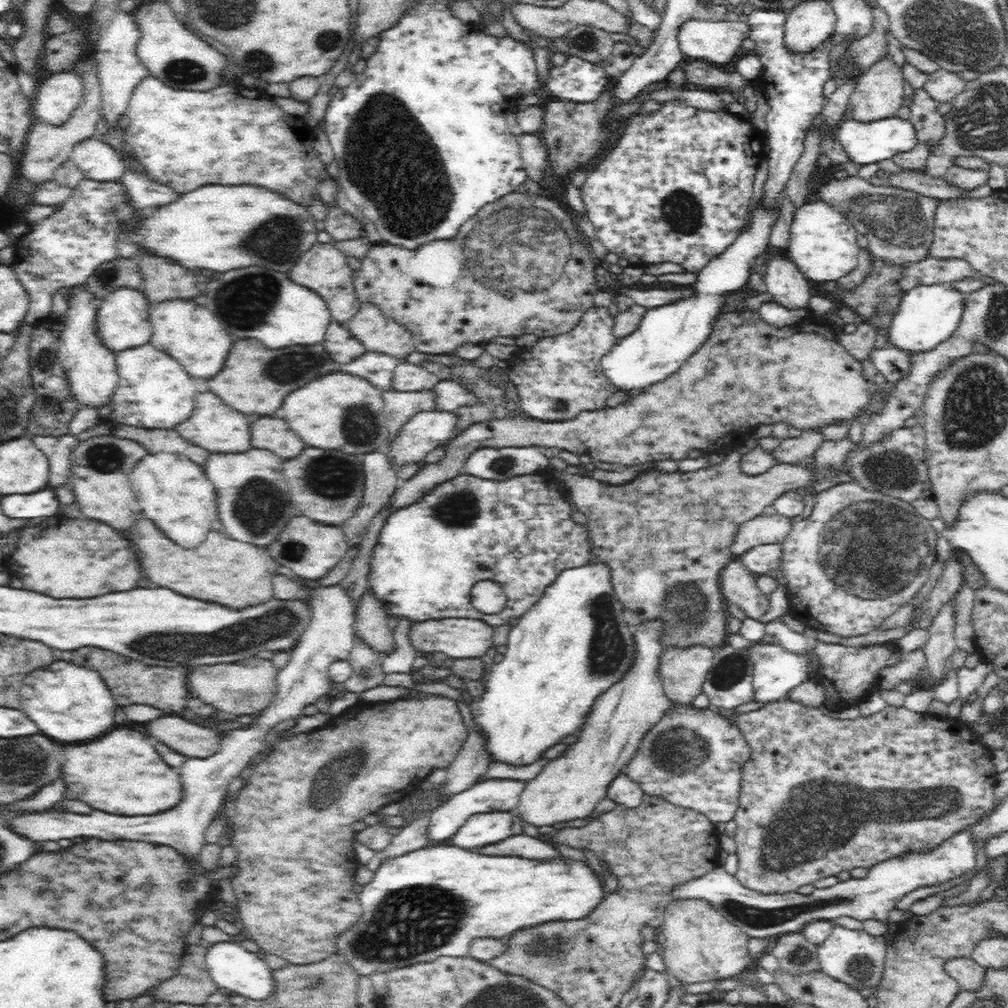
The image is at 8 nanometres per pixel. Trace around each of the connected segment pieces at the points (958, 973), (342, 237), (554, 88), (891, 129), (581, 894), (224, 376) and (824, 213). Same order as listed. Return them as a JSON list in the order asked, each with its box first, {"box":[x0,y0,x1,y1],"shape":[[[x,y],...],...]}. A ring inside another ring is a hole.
[{"box":[943,956,986,990],"shape":[[[971,956],[948,958],[943,964],[943,971],[958,983],[961,990],[977,989],[983,983],[986,969]]]},{"box":[323,206,366,242],"shape":[[[338,206],[328,208],[323,220],[323,231],[330,234],[332,241],[344,242],[366,234],[362,225]]]},{"box":[545,55,608,103],"shape":[[[567,55],[566,63],[554,66],[545,84],[548,95],[574,103],[593,103],[608,84],[602,64],[590,64],[581,58]]]},{"box":[832,116,918,166],"shape":[[[845,116],[832,129],[832,132],[835,134],[835,140],[840,144],[842,151],[846,153],[847,160],[856,166],[876,164],[918,146],[911,122],[893,117],[864,122],[855,120],[851,116]]]},{"box":[333,845,604,978],"shape":[[[426,845],[400,856],[382,857],[372,880],[362,885],[362,891],[357,894],[363,908],[361,917],[336,937],[333,954],[358,977],[370,978],[441,957],[466,957],[473,940],[504,940],[524,925],[583,919],[604,898],[603,887],[584,864],[538,864],[515,856],[462,850],[454,845]]]},{"box":[206,340,340,416],"shape":[[[242,340],[232,346],[222,372],[206,380],[206,386],[212,394],[222,398],[222,402],[246,416],[268,416],[272,414],[282,400],[308,380],[314,380],[322,374],[336,372],[340,366],[328,362],[322,344],[316,348],[308,346],[294,346],[282,350],[268,350],[258,340]]]},{"box":[786,200,862,286],"shape":[[[820,200],[806,203],[795,210],[786,252],[806,280],[818,286],[837,284],[840,278],[852,274],[859,266],[862,249],[858,247],[856,235],[857,232],[847,220]]]}]

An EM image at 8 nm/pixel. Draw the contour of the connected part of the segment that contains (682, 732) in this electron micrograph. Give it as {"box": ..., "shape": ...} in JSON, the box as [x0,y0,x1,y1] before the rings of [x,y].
{"box":[624,705,749,823],"shape":[[[681,705],[676,710],[668,712],[662,722],[656,725],[640,744],[638,754],[625,767],[624,772],[641,785],[646,794],[661,796],[676,805],[698,811],[713,823],[726,823],[732,820],[739,809],[740,765],[749,755],[748,745],[737,726],[731,726],[726,717],[716,713],[716,710],[688,708]]]}

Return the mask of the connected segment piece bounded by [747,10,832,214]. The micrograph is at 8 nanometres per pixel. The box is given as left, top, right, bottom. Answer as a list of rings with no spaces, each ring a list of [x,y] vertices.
[[[754,10],[748,16],[750,27],[749,38],[755,40],[755,50],[760,55],[764,70],[760,86],[770,97],[772,111],[766,116],[766,137],[768,144],[765,146],[766,180],[762,184],[762,197],[758,207],[763,214],[777,214],[781,210],[781,203],[787,196],[792,172],[802,154],[805,152],[805,130],[817,114],[823,110],[822,104],[826,99],[822,94],[824,83],[830,79],[830,66],[828,52],[830,48],[824,42],[818,50],[804,56],[788,56],[783,52],[782,35],[786,14],[781,12],[762,12]]]

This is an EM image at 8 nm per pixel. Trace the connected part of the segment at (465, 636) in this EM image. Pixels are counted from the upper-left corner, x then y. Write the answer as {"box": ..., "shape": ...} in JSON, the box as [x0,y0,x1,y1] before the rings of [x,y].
{"box":[408,619,493,660],"shape":[[[469,619],[420,620],[411,624],[408,640],[416,651],[426,654],[444,654],[454,660],[479,658],[492,647],[493,628],[482,621]]]}

